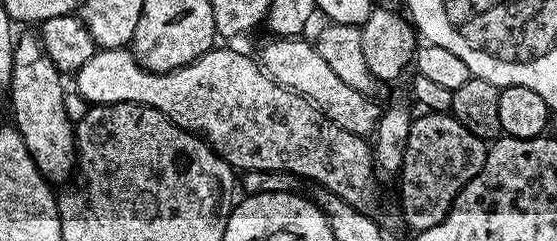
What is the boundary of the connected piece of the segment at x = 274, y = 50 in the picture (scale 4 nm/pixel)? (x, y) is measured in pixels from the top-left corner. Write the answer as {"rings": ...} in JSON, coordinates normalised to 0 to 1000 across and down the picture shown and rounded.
{"rings":[[[485,154],[469,199],[465,266],[476,303],[494,328],[503,357],[515,361],[533,390],[544,394],[578,461],[601,519],[648,568],[661,568],[675,544],[675,510],[682,490],[682,436],[675,436],[668,402],[625,361],[616,332],[582,257],[567,195],[542,154],[499,158]]]}

